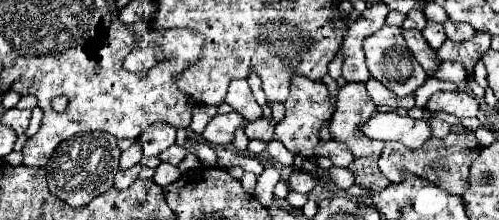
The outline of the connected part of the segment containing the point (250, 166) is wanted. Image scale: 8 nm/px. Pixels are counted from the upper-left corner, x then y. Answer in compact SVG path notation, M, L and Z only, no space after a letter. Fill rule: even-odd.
M242 154L242 170L254 172L256 176L260 176L262 170L264 170L264 166L262 166L262 160L260 158L250 156L250 154Z

